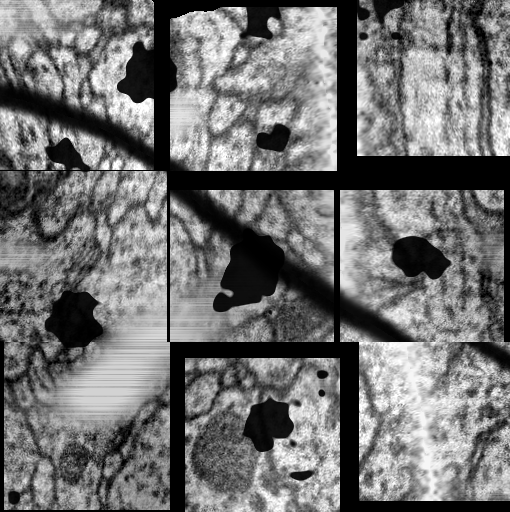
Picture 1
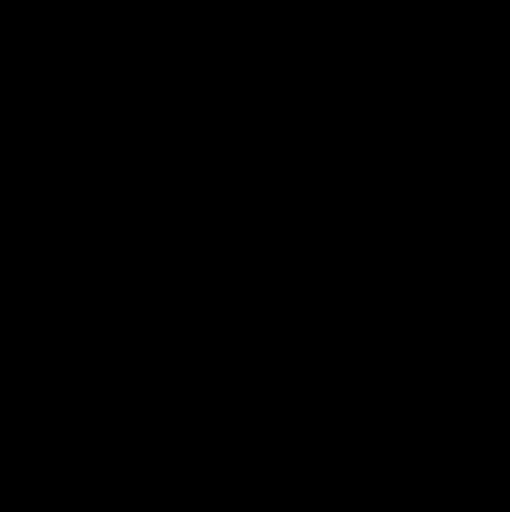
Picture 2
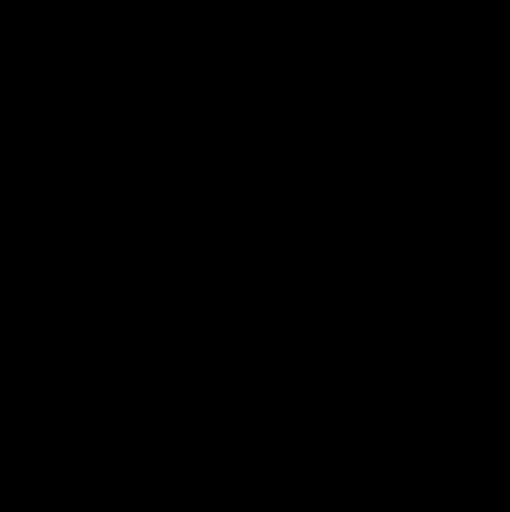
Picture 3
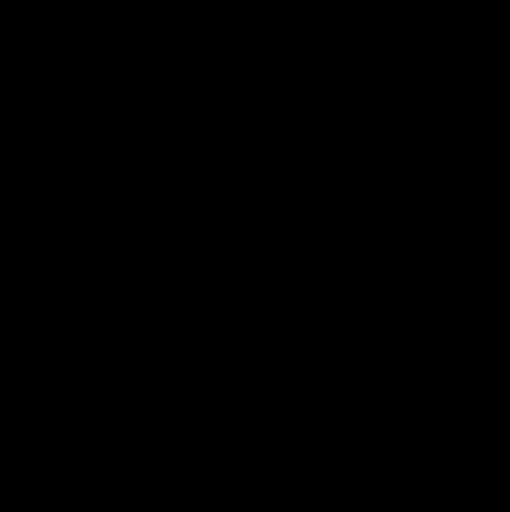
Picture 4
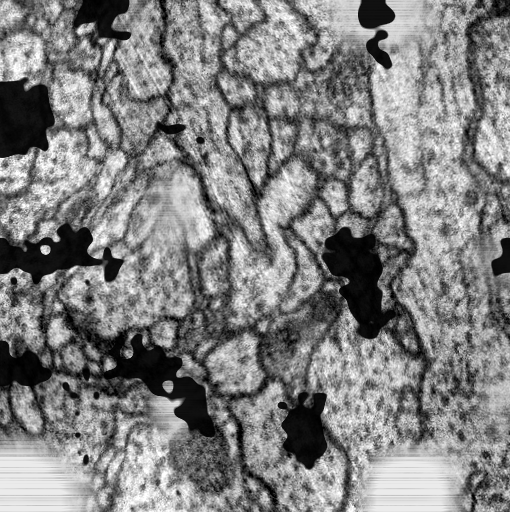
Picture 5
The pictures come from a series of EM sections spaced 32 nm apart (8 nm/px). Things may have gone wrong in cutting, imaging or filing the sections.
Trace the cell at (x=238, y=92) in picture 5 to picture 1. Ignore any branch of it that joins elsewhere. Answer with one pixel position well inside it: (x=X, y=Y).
(x=226, y=112)

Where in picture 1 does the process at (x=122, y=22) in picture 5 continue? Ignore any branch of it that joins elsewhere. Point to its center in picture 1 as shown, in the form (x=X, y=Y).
(x=113, y=17)

